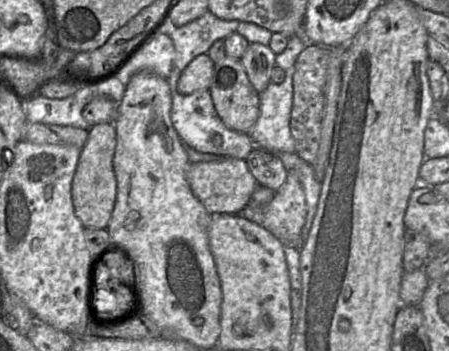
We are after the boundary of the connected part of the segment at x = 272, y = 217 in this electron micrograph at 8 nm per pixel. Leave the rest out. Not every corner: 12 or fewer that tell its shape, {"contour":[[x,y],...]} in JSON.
{"contour":[[294,171],[269,204],[237,214],[301,249],[307,206]]}

